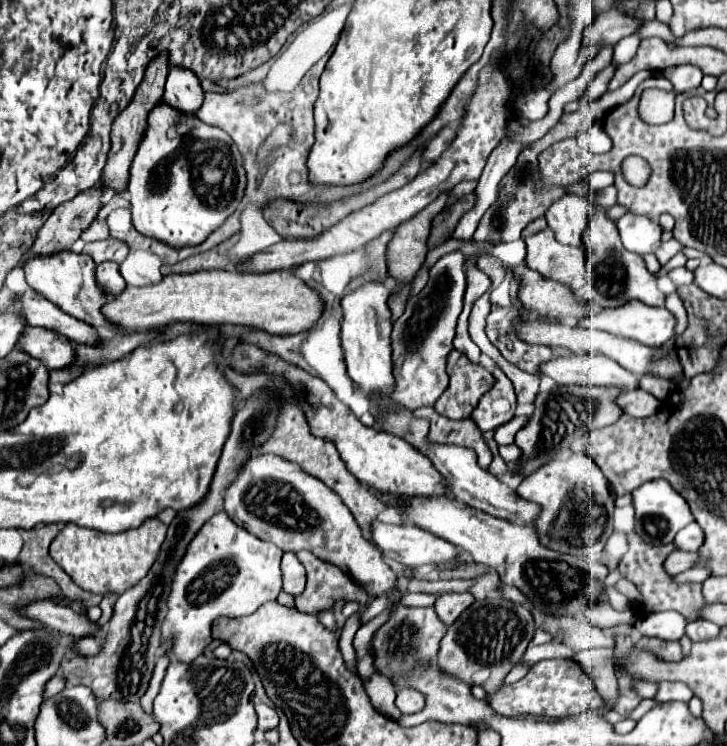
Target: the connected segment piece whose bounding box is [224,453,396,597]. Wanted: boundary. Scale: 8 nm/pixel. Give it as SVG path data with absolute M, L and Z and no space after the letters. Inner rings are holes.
M270 453L250 457L224 493L224 511L236 525L262 541L278 545L282 551L298 553L306 549L316 557L342 567L370 597L380 597L394 587L396 573L386 565L382 553L366 541L342 501L338 501L322 481L308 475L292 461Z

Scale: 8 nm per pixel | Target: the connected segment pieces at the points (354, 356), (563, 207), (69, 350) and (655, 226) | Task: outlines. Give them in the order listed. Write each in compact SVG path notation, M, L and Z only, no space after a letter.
M382 281L366 283L354 293L346 295L340 305L344 311L344 321L342 321L342 347L346 353L346 365L348 365L348 377L364 389L366 395L372 393L390 393L394 385L394 375L392 375L392 347L390 347L390 309L388 309L388 299L390 289Z
M567 192L554 201L546 211L548 227L556 233L556 239L564 245L582 245L582 233L588 221L590 201L587 194Z
M26 329L26 337L22 337L18 349L42 359L50 369L64 369L76 363L76 353L70 341L48 329Z
M626 213L622 219L616 221L616 225L622 237L622 245L632 253L638 255L654 253L654 249L660 245L662 227L650 217Z

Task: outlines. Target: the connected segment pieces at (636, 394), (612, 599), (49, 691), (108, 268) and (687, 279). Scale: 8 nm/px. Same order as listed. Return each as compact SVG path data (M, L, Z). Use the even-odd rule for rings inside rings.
M634 389L634 391L620 395L618 403L624 409L624 413L632 417L650 417L659 410L662 404L661 401L642 389Z
M608 587L606 589L606 594L608 596L610 605L614 609L616 609L616 611L626 611L626 609L630 607L630 603L628 603L628 599L626 599L626 597L621 595L618 591L614 591L612 587Z
M54 675L48 683L46 683L46 687L44 687L44 699L48 699L48 697L52 697L52 695L56 695L56 693L60 693L62 689L64 689L64 677L60 677L60 675Z
M106 261L106 263L100 263L96 267L96 277L98 277L98 283L114 297L118 293L124 291L126 287L126 281L122 279L120 275L120 265L118 263L112 263L112 261Z
M676 267L676 269L668 271L668 277L672 279L672 283L674 283L676 287L680 287L680 285L690 285L690 283L694 281L694 273L688 271L686 267Z

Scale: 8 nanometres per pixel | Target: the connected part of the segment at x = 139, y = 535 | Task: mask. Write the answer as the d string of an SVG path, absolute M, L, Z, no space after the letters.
M150 519L138 529L128 529L126 533L116 535L84 529L78 525L66 525L62 533L52 541L50 555L84 591L96 595L122 595L126 589L134 587L142 577L146 577L160 555L160 547L166 539L166 529L168 527L158 519Z

